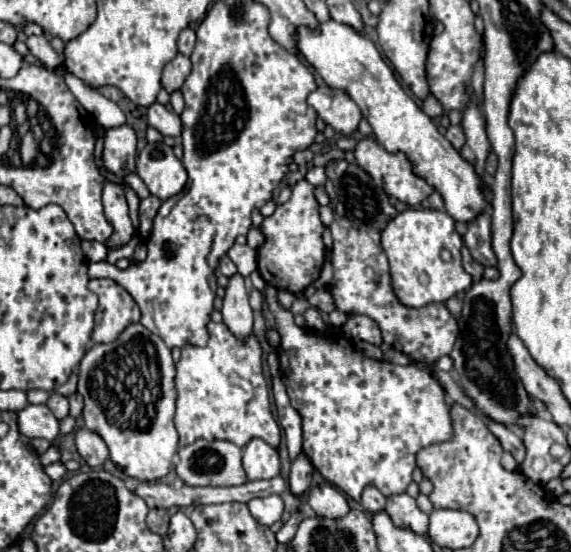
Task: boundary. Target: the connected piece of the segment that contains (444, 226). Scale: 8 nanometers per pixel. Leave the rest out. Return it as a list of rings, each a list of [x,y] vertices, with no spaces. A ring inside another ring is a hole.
[[[416,210],[400,212],[382,230],[382,250],[390,262],[392,288],[404,306],[420,308],[430,302],[446,302],[454,294],[472,286],[472,276],[462,268],[460,248],[462,236],[456,232],[454,218],[444,210]]]

